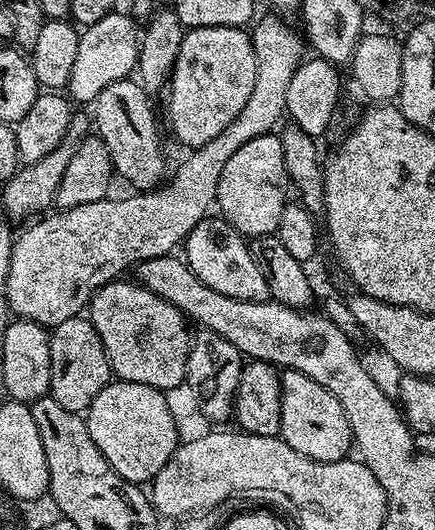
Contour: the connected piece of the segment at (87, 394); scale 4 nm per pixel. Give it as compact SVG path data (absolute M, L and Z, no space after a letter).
M83 314L76 315L56 324L50 331L50 397L77 413L87 412L88 407L102 393L102 389L113 382L112 366L106 357L102 337L94 329L91 319Z

